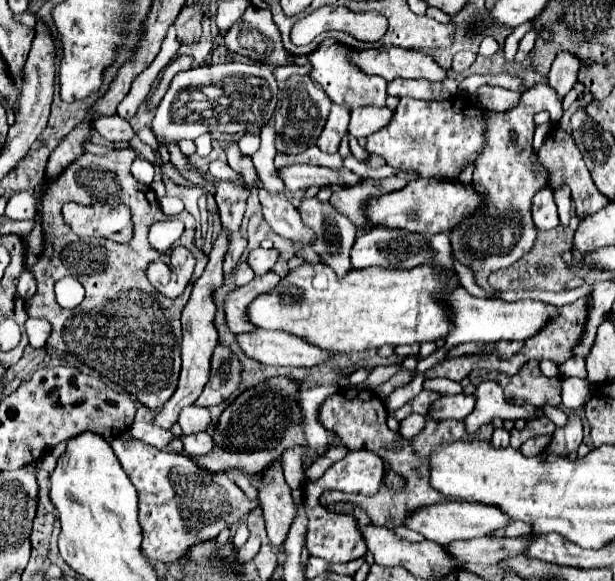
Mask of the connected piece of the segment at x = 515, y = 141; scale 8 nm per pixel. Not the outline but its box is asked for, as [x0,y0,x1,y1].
[450,83,562,287]

